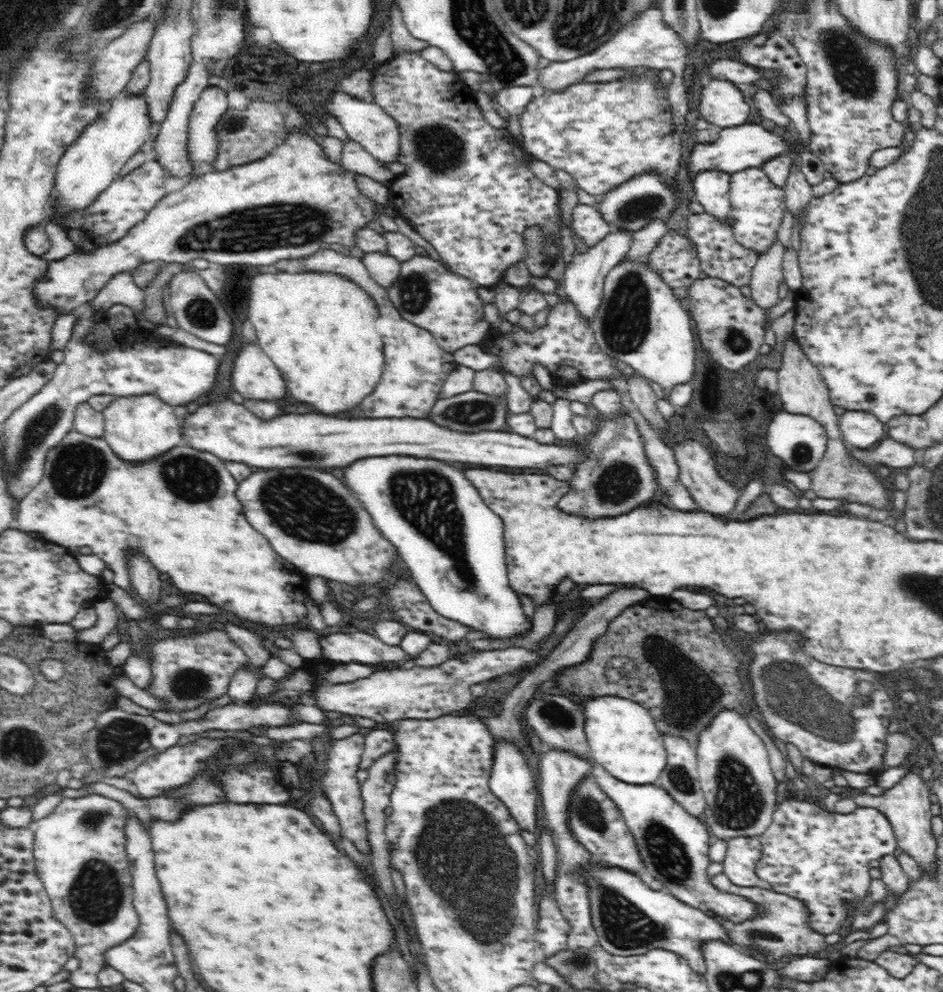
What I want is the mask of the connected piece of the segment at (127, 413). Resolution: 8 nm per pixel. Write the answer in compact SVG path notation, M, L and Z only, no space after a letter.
M153 394L116 397L102 413L105 420L104 438L122 459L148 460L184 442L181 437L181 421L174 413L174 407L168 406L168 403Z

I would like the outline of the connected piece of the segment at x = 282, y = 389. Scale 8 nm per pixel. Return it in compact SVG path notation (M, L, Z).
M256 338L254 341L244 341L238 356L234 360L231 370L231 381L234 389L246 400L286 400L288 402L287 387L280 371L272 359L262 350Z

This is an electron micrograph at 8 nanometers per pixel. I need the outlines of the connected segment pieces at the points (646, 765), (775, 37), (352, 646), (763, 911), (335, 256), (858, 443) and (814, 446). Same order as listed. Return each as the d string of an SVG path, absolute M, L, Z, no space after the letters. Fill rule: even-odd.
M618 696L594 697L585 703L585 735L594 763L618 780L630 784L656 783L667 766L663 734L641 704Z
M778 32L758 33L752 36L752 38L742 40L742 46L738 48L738 54L740 54L740 60L748 66L759 70L768 70L773 72L773 74L777 74L770 78L770 80L766 80L764 84L769 89L773 102L778 107L790 104L794 98L805 98L808 67L800 59L797 48L794 48L784 35Z
M366 628L352 633L322 636L322 657L337 663L362 663L382 666L388 662L410 662L412 655L402 645L384 644L376 635L366 634Z
M723 873L712 878L712 886L720 889L720 892L747 897L758 905L758 915L755 918L743 920L742 923L734 923L730 919L719 920L727 932L727 938L739 948L748 949L750 956L771 965L790 956L819 956L818 952L824 950L824 936L818 932L811 932L810 912L807 912L806 904L803 904L802 900L774 892L765 885L736 886Z
M322 249L306 256L304 260L298 260L298 264L302 272L340 272L340 276L348 276L348 281L356 280L356 284L360 284L360 289L364 288L364 292L368 293L368 297L372 298L371 301L378 309L379 319L376 320L376 331L379 333L380 340L383 341L385 366L376 391L360 404L364 416L373 419L430 416L434 404L441 400L448 374L456 366L452 353L440 348L430 332L402 319L399 310L389 298L387 288L374 281L361 262L361 257L352 257L343 250Z
M840 411L839 427L849 448L870 449L886 437L884 423L870 412Z
M784 410L774 416L768 428L767 443L771 452L782 458L787 468L810 473L824 458L825 449L828 448L828 435L825 434L824 427L812 416L793 415Z

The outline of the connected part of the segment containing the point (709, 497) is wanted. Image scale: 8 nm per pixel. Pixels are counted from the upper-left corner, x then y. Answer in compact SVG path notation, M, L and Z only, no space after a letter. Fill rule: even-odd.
M697 441L674 445L671 449L679 466L680 480L696 501L698 508L713 515L727 515L742 496L742 488L734 487L722 477L716 468L716 457L711 450Z

